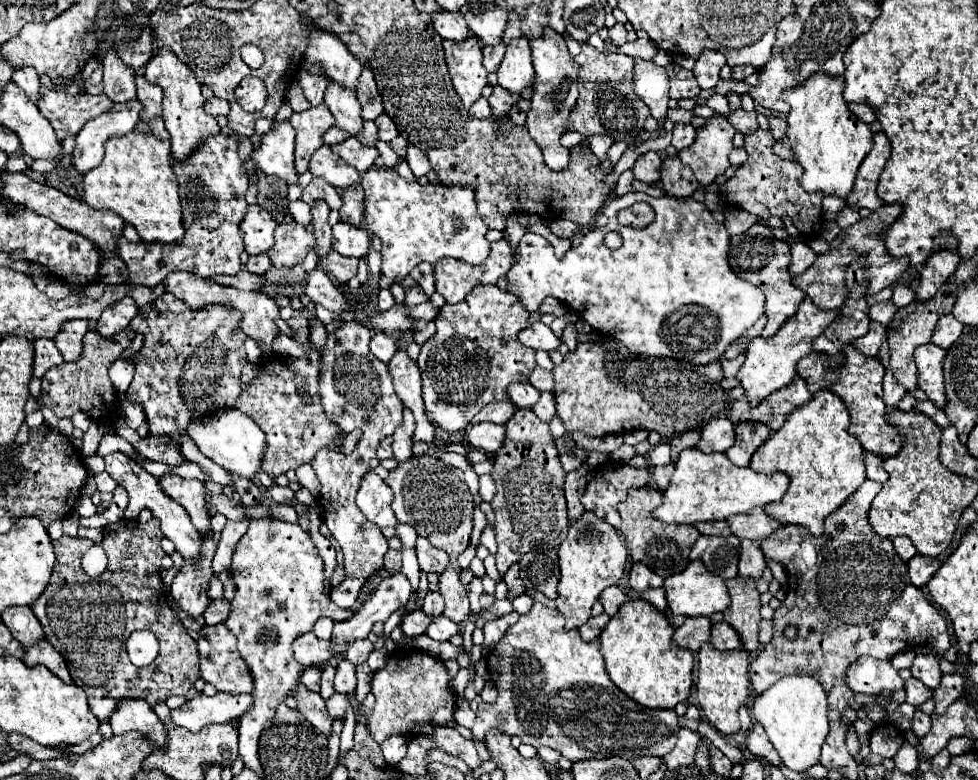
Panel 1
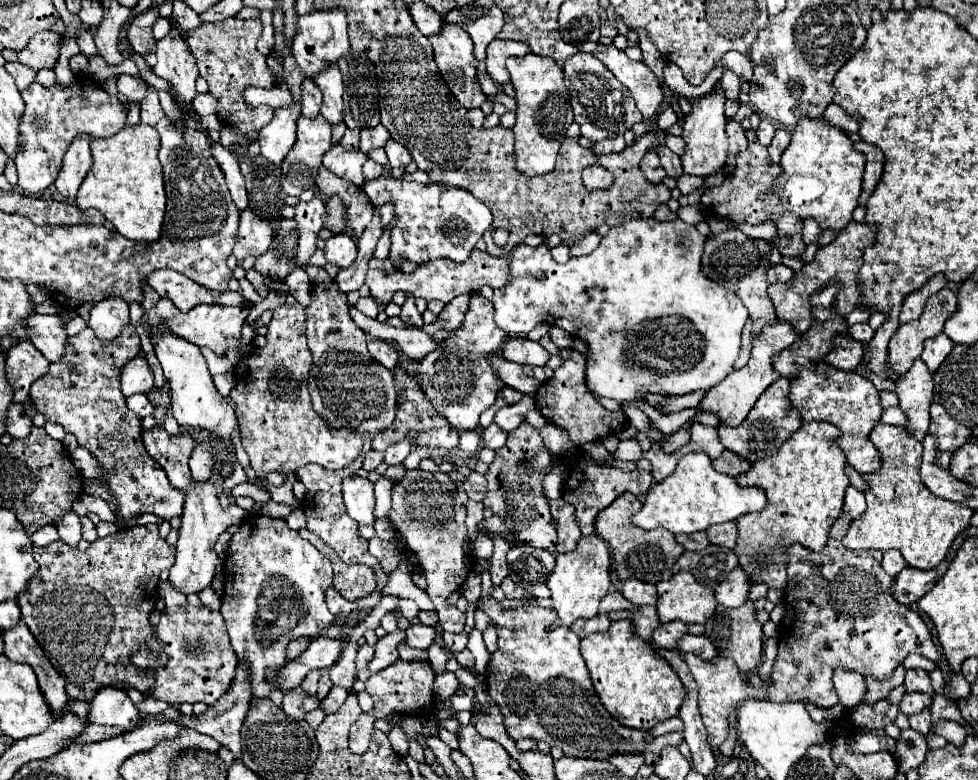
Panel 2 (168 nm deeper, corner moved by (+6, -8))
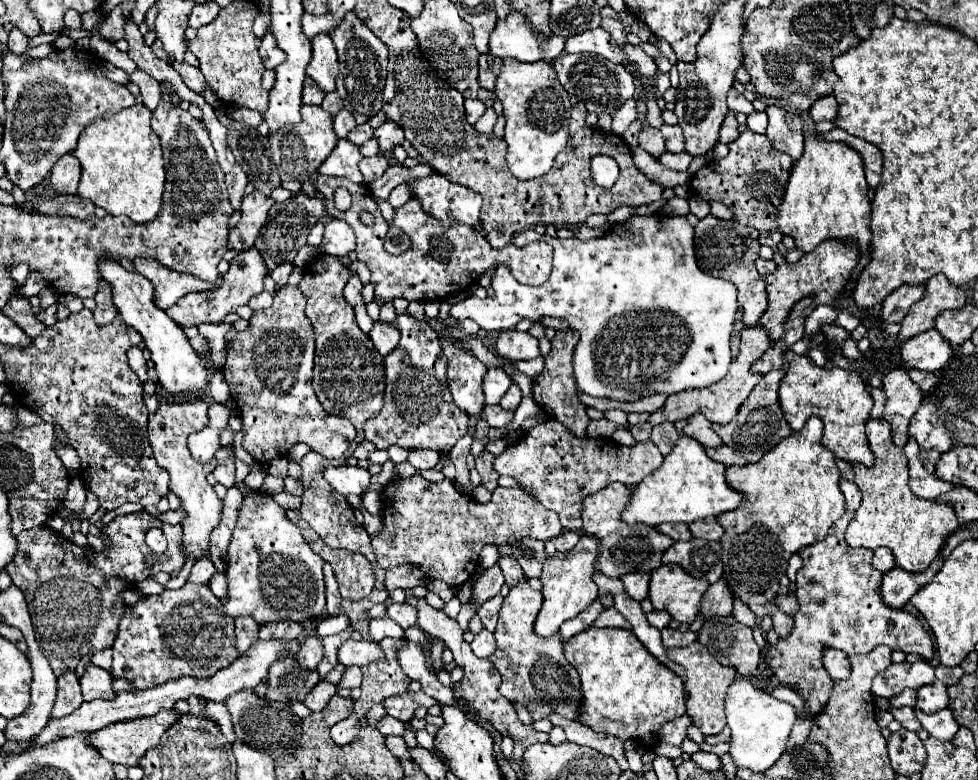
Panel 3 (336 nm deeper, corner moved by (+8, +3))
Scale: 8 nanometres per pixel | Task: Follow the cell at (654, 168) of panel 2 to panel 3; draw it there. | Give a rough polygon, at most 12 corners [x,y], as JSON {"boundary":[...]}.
{"boundary":[[651,126],[639,132],[639,146],[659,158],[665,152],[663,134]]}

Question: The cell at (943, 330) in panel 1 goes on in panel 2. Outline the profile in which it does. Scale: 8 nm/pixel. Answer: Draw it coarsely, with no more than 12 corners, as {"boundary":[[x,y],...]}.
{"boundary":[[939,333],[925,341],[921,359],[935,373],[953,343]]}

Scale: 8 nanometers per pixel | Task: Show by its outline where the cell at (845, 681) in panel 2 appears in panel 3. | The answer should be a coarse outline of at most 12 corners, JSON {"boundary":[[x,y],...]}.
{"boundary":[[825,650],[823,666],[833,680],[849,678],[849,658],[841,650]]}

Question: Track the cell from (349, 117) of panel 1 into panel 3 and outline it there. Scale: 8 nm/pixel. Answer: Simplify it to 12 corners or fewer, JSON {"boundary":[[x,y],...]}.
{"boundary":[[329,34],[313,38],[307,66],[321,90],[335,90],[337,52]]}

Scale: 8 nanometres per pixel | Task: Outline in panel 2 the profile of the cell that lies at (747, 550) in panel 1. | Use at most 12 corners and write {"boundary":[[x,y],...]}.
{"boundary":[[735,567],[715,587],[715,597],[725,607],[747,601],[751,579]]}

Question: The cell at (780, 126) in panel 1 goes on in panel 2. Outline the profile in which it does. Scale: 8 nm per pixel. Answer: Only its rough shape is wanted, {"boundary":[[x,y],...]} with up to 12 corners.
{"boundary":[[763,119],[757,129],[759,143],[769,147],[775,125]]}

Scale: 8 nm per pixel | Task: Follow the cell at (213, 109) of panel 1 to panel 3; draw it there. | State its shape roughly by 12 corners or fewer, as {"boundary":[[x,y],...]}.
{"boundary":[[173,62],[193,92],[203,92],[207,82],[199,68]]}

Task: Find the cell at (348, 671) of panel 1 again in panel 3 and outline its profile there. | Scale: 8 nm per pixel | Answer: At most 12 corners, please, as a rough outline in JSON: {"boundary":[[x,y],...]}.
{"boundary":[[321,682],[303,700],[309,710],[317,712],[327,706],[335,686]]}

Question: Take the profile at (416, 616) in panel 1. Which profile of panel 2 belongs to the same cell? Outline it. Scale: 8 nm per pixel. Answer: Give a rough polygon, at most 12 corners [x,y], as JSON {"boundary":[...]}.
{"boundary":[[393,631],[375,645],[369,671],[389,667],[399,659],[397,645],[405,631]]}

